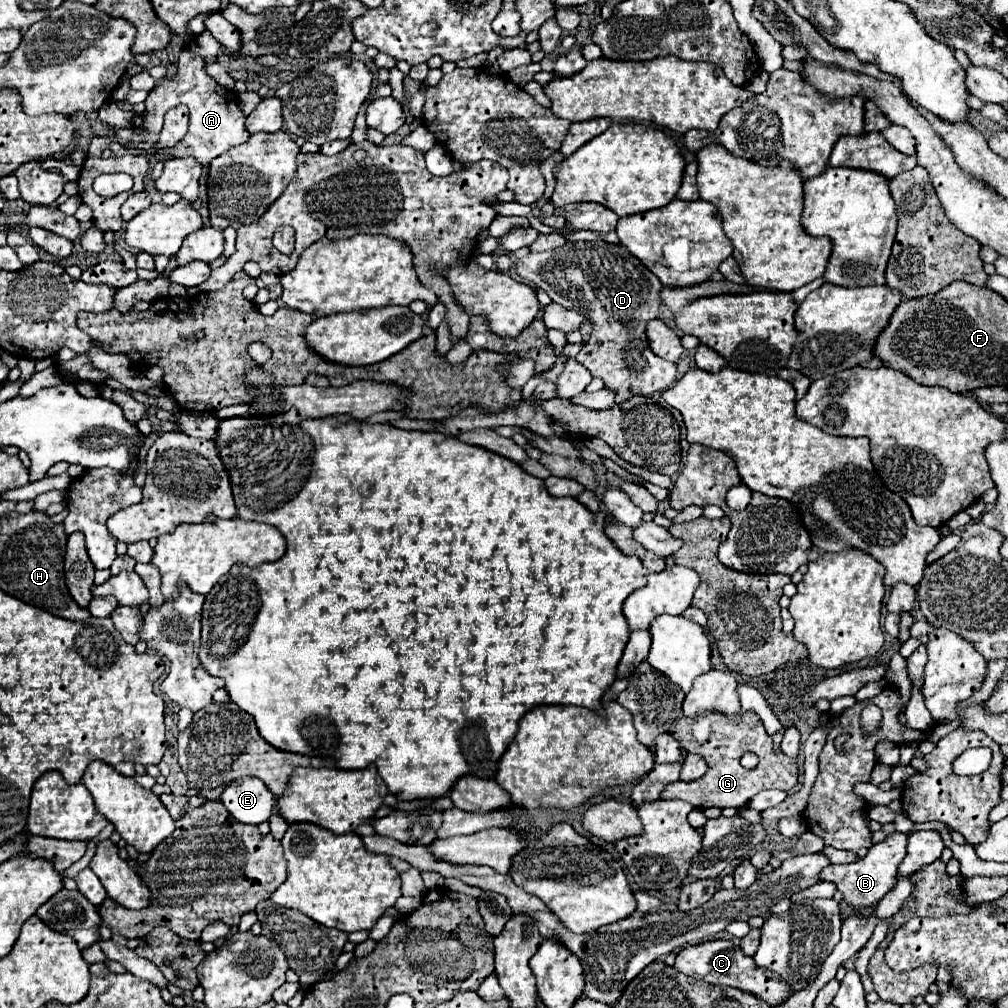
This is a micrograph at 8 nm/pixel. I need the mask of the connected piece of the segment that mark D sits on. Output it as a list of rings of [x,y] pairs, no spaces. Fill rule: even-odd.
[[[603,240],[567,242],[565,246],[555,248],[551,252],[529,254],[529,256],[517,260],[515,270],[529,284],[535,284],[537,288],[545,290],[553,302],[557,302],[565,308],[577,308],[587,318],[587,322],[591,324],[591,336],[583,344],[581,352],[577,354],[577,360],[593,376],[605,380],[607,388],[617,392],[617,400],[615,400],[617,404],[625,402],[637,394],[649,396],[657,390],[665,390],[675,380],[675,364],[653,354],[653,350],[649,348],[649,342],[647,342],[647,322],[657,318],[657,314],[663,306],[663,300],[661,300],[663,284],[625,246],[609,244]]]

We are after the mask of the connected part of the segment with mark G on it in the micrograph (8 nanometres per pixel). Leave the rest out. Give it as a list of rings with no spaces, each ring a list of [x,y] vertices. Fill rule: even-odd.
[[[709,712],[699,718],[681,718],[681,720],[699,720],[699,722],[679,722],[673,730],[679,744],[691,754],[699,754],[705,758],[709,770],[705,776],[693,782],[676,781],[663,788],[661,798],[671,800],[679,798],[689,802],[695,808],[743,808],[755,794],[761,790],[783,790],[789,792],[797,784],[797,758],[787,758],[781,750],[773,748],[773,738],[763,728],[759,716],[755,712],[741,712],[739,722],[729,722],[725,716]],[[745,752],[753,752],[759,756],[759,764],[755,770],[745,770],[739,764],[739,758]]]

